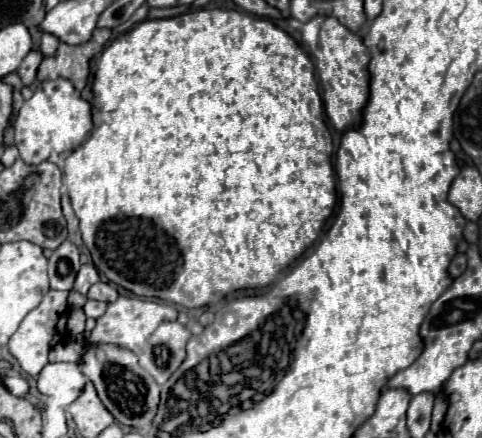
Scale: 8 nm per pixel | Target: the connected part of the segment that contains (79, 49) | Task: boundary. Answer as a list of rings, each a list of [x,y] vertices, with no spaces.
[[[96,29],[92,39],[84,45],[68,45],[60,43],[52,57],[44,57],[38,67],[38,79],[58,79],[64,77],[74,83],[76,91],[82,91],[88,79],[88,63],[90,59],[102,51],[106,41],[110,39],[110,29]]]

